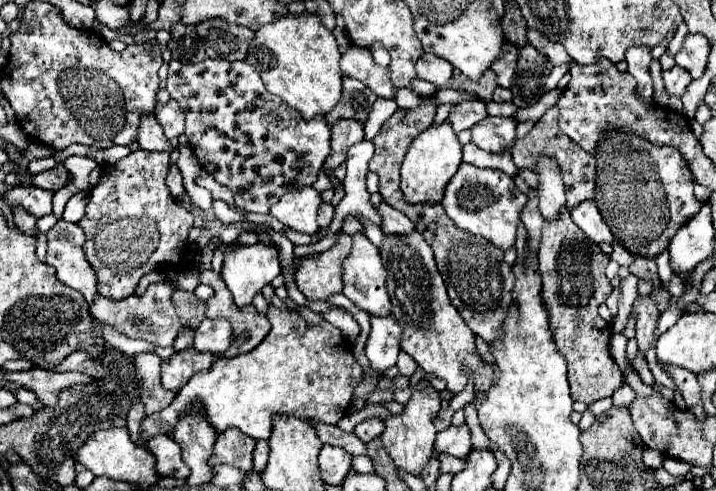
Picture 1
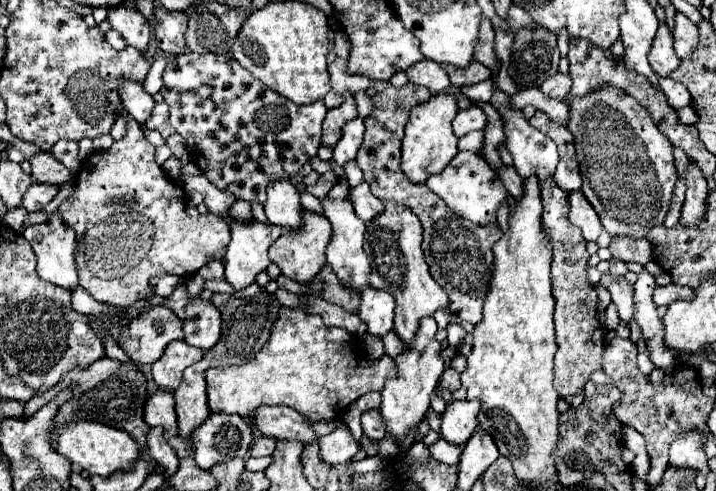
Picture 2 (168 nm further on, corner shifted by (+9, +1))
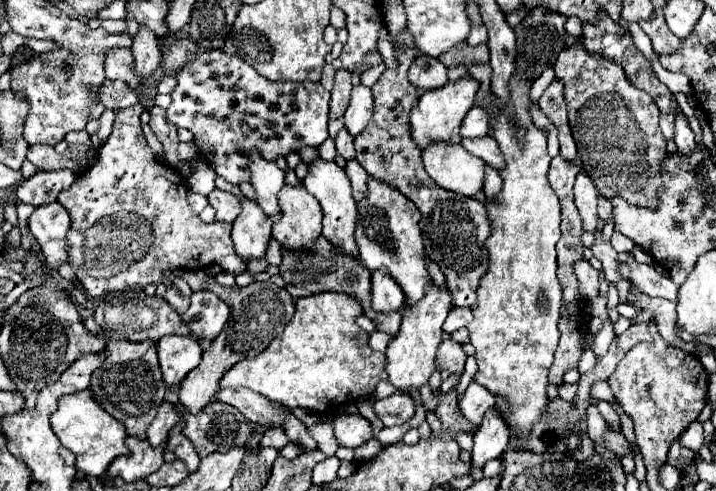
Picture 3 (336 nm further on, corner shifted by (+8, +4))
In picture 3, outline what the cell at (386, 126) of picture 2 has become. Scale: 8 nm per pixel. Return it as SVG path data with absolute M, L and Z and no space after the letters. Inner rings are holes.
M394 49L394 57L400 63L398 69L386 69L372 87L374 115L366 129L354 139L356 161L366 169L370 177L398 187L398 191L402 191L420 209L420 227L426 255L442 269L454 307L474 309L478 283L488 269L488 249L484 247L486 239L490 237L488 211L480 201L446 191L438 187L430 175L426 175L420 149L410 139L408 123L408 113L418 103L418 87L410 85L406 77L406 71L414 61L414 53L410 49Z

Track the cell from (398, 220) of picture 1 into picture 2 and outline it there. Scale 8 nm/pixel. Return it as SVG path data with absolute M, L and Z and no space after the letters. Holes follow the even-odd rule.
M361 182L359 186L351 188L351 190L349 190L349 198L351 198L351 202L353 202L353 208L355 208L357 216L359 216L363 222L371 222L371 220L373 220L377 214L381 214L381 210L383 210L383 202L371 194L367 182Z

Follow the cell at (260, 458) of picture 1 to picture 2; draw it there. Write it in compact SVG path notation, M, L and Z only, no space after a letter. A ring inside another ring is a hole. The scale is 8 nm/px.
M261 436L259 440L255 440L255 444L251 446L251 456L259 458L259 456L269 456L275 450L275 438L265 438Z

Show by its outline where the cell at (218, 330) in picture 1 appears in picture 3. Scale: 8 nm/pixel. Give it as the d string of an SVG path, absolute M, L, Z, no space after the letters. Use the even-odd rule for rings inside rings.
M196 291L190 297L190 307L186 315L182 315L182 319L186 317L186 323L194 337L216 339L224 323L228 321L228 315L228 305L212 291Z

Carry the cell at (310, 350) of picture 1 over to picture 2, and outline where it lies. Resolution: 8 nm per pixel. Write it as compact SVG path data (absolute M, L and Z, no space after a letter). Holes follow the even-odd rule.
M281 308L267 346L251 362L207 370L207 396L211 412L223 410L251 418L253 410L263 404L285 404L313 422L329 422L339 418L341 412L363 394L381 390L393 374L395 362L389 356L373 362L361 356L357 360L347 330L327 328L319 314L309 314L307 308Z

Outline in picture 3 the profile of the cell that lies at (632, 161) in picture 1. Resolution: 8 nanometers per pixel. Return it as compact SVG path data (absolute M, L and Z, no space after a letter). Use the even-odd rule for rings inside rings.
M582 43L564 49L554 63L556 79L564 85L564 99L568 107L568 121L572 129L572 137L578 145L578 155L582 159L582 171L590 175L598 193L606 199L620 195L628 203L636 207L656 209L658 207L658 187L662 187L662 159L666 157L666 141L660 133L658 119L660 109L652 101L646 91L636 89L624 75L622 67L612 63L610 59L592 55L584 51Z

